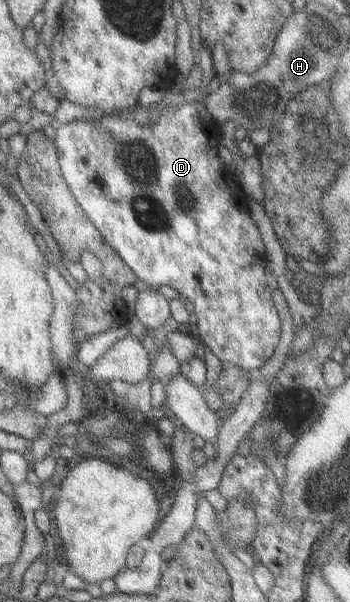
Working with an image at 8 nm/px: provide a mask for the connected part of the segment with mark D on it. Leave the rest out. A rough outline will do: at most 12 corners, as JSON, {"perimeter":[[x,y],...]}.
{"perimeter":[[202,101],[53,127],[68,191],[193,336],[252,371],[280,322]]}

